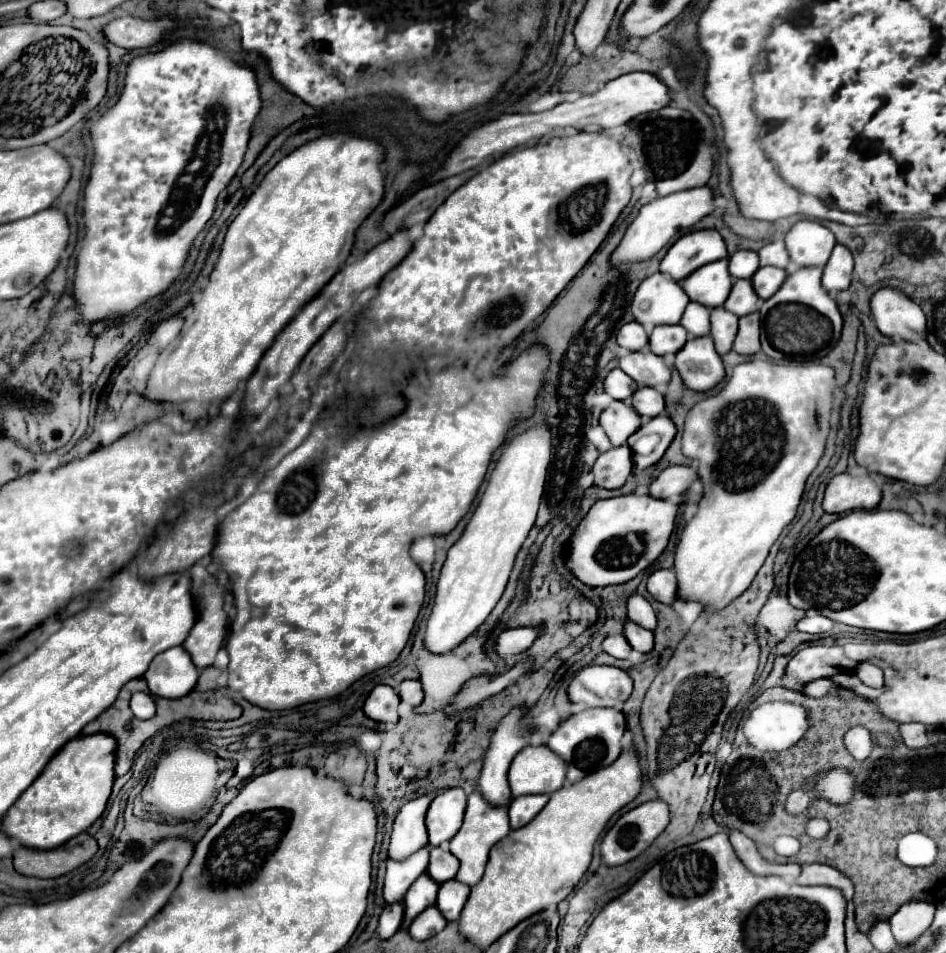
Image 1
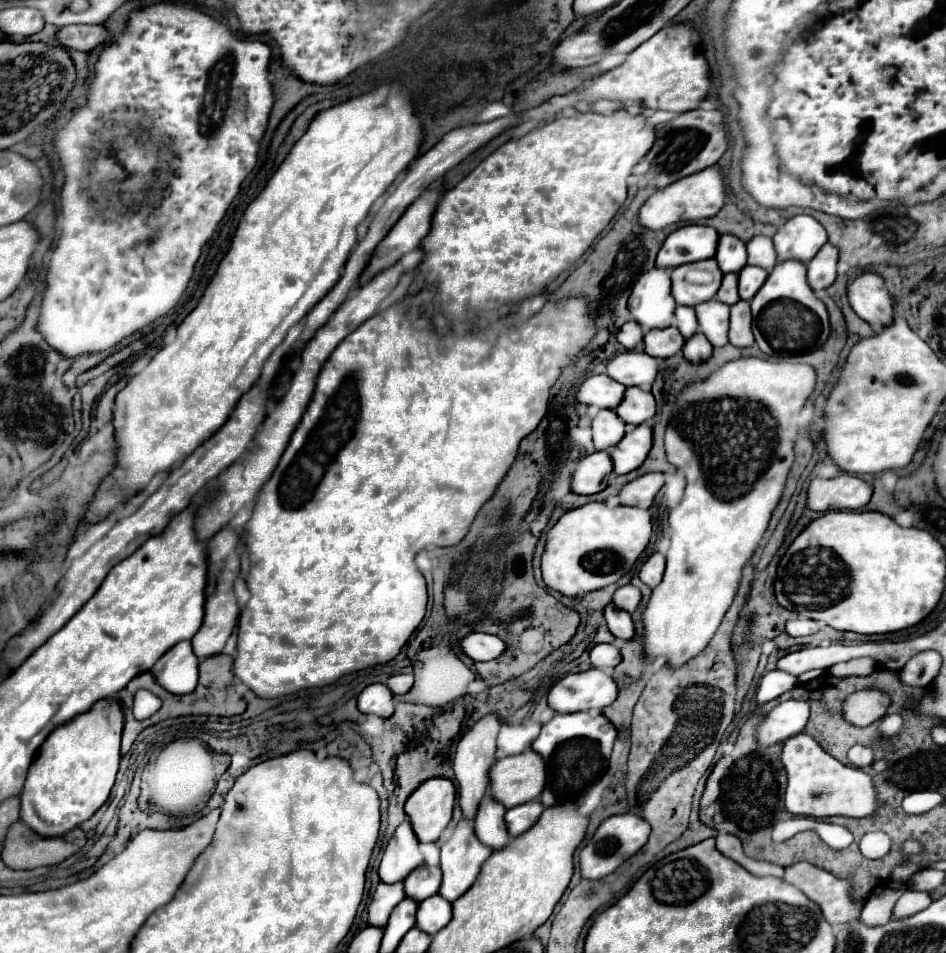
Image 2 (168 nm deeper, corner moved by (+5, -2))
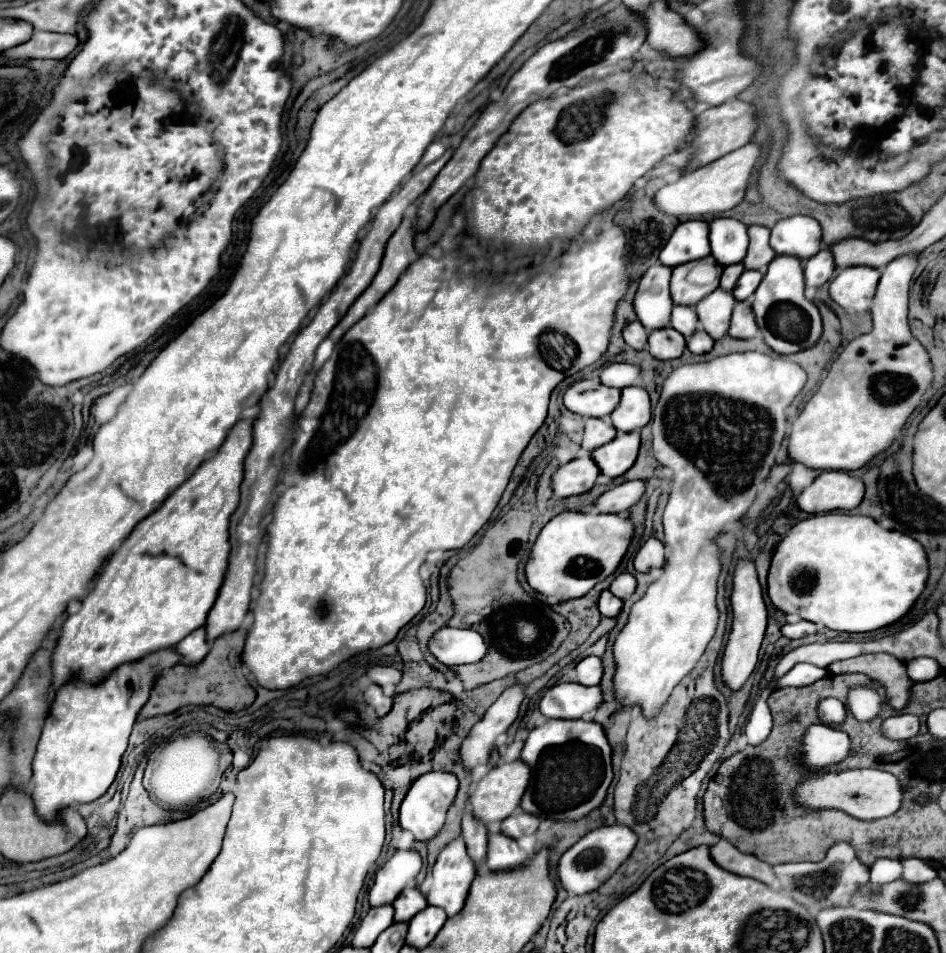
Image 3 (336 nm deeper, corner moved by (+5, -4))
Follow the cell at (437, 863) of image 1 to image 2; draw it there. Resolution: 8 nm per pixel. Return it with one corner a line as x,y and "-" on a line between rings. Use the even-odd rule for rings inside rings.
424,864
418,866
404,880
404,890
408,898
414,898
418,902
436,894
440,890
440,866
432,866
432,868

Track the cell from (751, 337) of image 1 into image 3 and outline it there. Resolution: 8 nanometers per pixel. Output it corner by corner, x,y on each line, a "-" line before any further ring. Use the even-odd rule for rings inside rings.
748,298
744,302
738,302
734,306
732,324
730,324
728,334
734,336
734,338
754,338
758,334
756,316
752,312
752,298

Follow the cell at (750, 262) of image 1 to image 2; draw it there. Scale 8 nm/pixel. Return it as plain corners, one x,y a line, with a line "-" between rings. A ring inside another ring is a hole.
720,236
718,252
716,252
718,266
724,274
740,272
746,266
746,244
736,236

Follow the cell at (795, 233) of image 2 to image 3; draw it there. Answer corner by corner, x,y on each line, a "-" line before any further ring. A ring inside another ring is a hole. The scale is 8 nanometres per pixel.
790,216
772,228
770,246
776,254
790,254
802,260
812,258
822,248
820,224
812,216

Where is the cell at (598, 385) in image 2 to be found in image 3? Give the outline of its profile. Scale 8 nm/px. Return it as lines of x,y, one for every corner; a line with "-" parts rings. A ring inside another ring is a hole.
580,380
564,394
564,406
580,416
604,418
620,402
620,390
608,388
598,380

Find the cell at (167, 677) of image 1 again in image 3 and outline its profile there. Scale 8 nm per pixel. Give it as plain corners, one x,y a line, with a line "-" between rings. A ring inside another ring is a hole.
200,626
200,628
196,628
196,632
188,634
176,648
178,648
178,652
180,652
186,660
190,660
190,662
200,662
200,660
208,654
208,650
210,650
208,640
206,640
206,636
204,636
204,626

